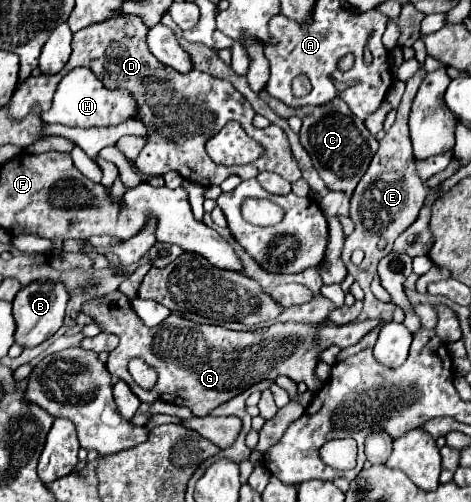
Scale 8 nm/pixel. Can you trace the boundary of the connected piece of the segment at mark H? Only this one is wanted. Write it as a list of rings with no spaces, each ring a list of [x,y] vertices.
[[[77,67],[69,71],[63,81],[57,85],[53,107],[41,113],[47,123],[61,123],[67,127],[115,127],[127,119],[137,117],[137,99],[131,91],[125,89],[107,89],[87,67]]]

